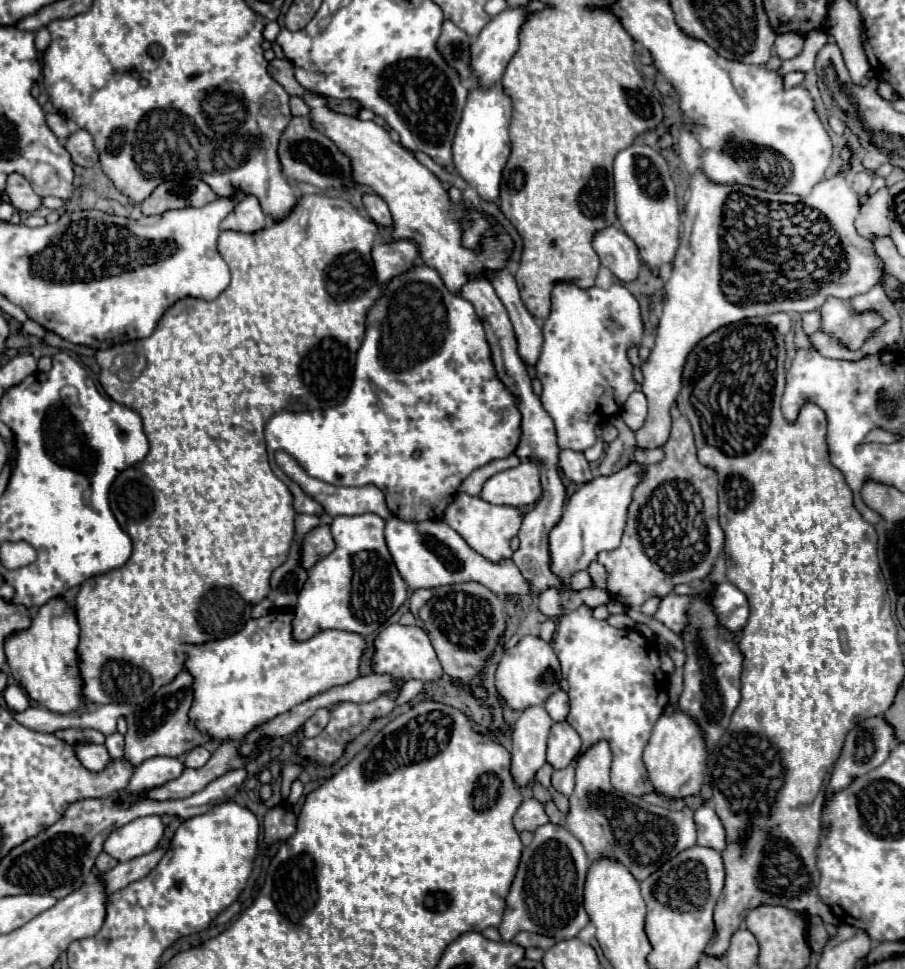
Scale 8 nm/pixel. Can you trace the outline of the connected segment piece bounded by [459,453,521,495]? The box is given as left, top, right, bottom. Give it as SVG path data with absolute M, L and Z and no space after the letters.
M515 453L509 455L509 457L505 457L505 459L495 459L495 461L487 463L487 465L483 465L483 467L475 469L475 471L473 471L473 473L461 483L459 491L469 493L469 495L479 495L481 489L483 489L483 483L485 483L489 477L493 477L493 475L499 473L499 471L505 471L505 469L517 467L519 463L521 463L521 459L519 459Z

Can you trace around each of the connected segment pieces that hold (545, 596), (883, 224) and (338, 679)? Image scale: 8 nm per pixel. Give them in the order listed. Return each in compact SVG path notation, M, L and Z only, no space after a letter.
M553 587L539 593L539 609L541 613L545 613L547 617L557 617L563 613L563 603L559 599L559 591L555 591Z
M883 187L873 195L863 207L861 215L857 219L857 231L861 235L867 235L867 239L875 239L877 235L889 235L889 223L887 223L887 189Z
M285 609L249 619L241 631L225 639L183 645L183 667L193 679L189 721L215 741L241 741L255 727L291 707L353 681L363 649L361 635L331 629L319 631L307 641L295 641L293 619Z

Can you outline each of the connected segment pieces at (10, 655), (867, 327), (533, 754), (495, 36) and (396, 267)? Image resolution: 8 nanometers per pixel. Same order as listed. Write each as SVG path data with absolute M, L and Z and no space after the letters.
M61 595L51 597L37 609L37 615L31 619L31 625L27 629L15 631L5 639L7 671L27 691L27 695L33 701L39 701L43 707L55 713L77 711L83 705L83 683L79 679L79 669L75 663L77 643L79 625L73 605L67 603L67 599Z
M829 297L821 307L821 331L835 337L847 349L861 349L861 345L885 323L875 311L855 311L849 299Z
M543 705L527 707L513 727L511 773L519 787L525 787L545 763L545 745L553 719Z
M531 1L527 7L517 7L517 9L505 9L503 13L499 13L497 17L493 17L487 27L479 33L479 37L473 41L471 45L471 69L473 69L473 75L479 79L479 85L483 89L489 89L493 85L497 85L503 77L503 71L509 63L509 59L515 55L517 51L517 45L519 45L519 31L521 31L521 25L525 23L525 17L531 15L533 11L539 11L547 5L543 5L541 1Z
M399 239L385 245L373 247L373 263L377 271L377 279L381 283L389 281L395 275L401 275L407 271L407 267L413 265L417 257L417 247L409 239Z

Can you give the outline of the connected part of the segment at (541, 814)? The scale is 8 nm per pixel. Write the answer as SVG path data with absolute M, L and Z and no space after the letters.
M537 799L523 801L513 815L513 825L519 833L521 831L535 831L537 827L545 825L547 821L549 821L549 817Z

